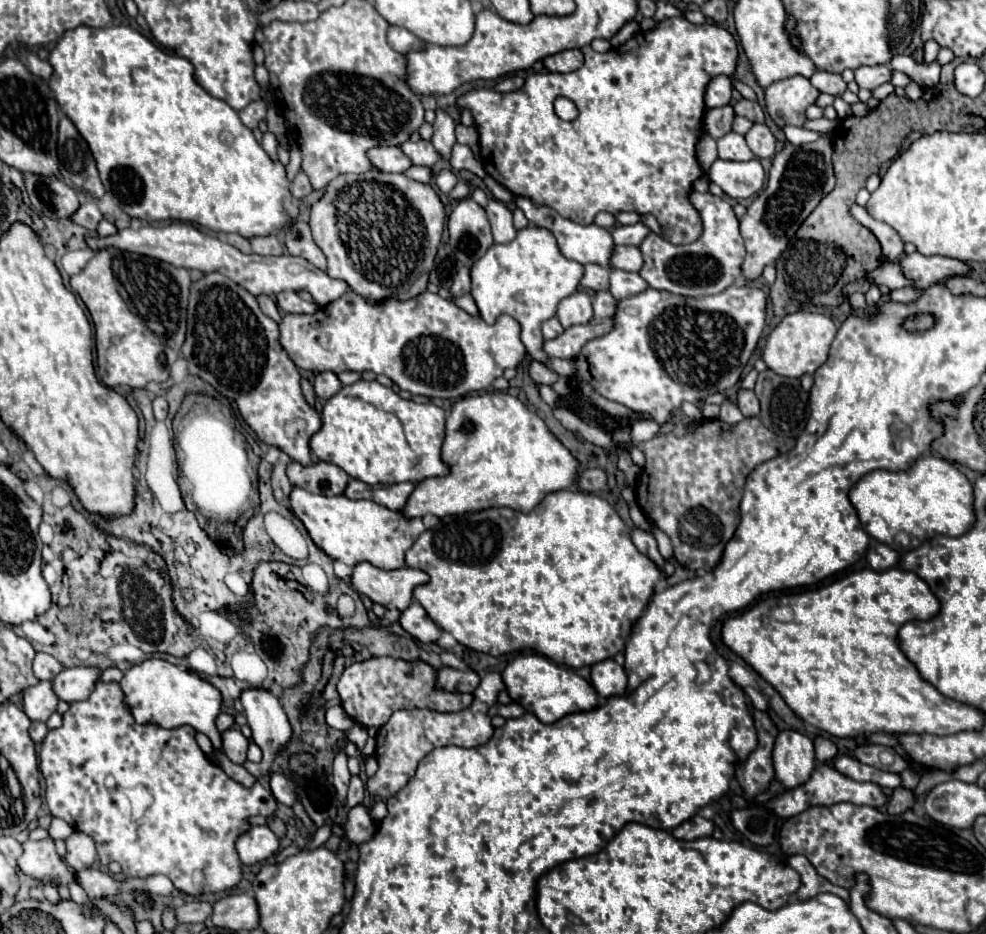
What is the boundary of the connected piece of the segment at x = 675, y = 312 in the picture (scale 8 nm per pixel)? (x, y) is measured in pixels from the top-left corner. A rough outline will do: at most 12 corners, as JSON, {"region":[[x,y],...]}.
{"region":[[766,293],[618,301],[578,379],[662,423],[736,387]]}

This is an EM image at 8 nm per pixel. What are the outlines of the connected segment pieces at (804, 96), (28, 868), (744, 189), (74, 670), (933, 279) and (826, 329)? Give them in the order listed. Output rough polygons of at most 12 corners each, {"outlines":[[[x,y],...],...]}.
{"outlines":[[[806,77],[766,87],[766,111],[778,127],[806,121],[820,91]],[[26,841],[18,867],[52,887],[74,873],[60,861],[54,841]],[[758,159],[714,161],[710,181],[732,199],[748,199],[764,185]],[[88,665],[62,669],[52,679],[66,703],[84,701],[102,671]],[[904,255],[900,267],[914,289],[928,289],[964,275],[962,261],[950,257]],[[804,308],[766,339],[762,359],[798,379],[826,361],[836,325]]]}

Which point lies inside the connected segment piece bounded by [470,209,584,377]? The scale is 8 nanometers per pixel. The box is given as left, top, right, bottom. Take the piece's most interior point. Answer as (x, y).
(526, 278)

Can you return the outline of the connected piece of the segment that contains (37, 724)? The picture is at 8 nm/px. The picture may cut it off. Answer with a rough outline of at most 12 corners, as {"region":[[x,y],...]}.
{"region":[[32,721],[30,737],[42,743],[48,727],[42,721]]}

